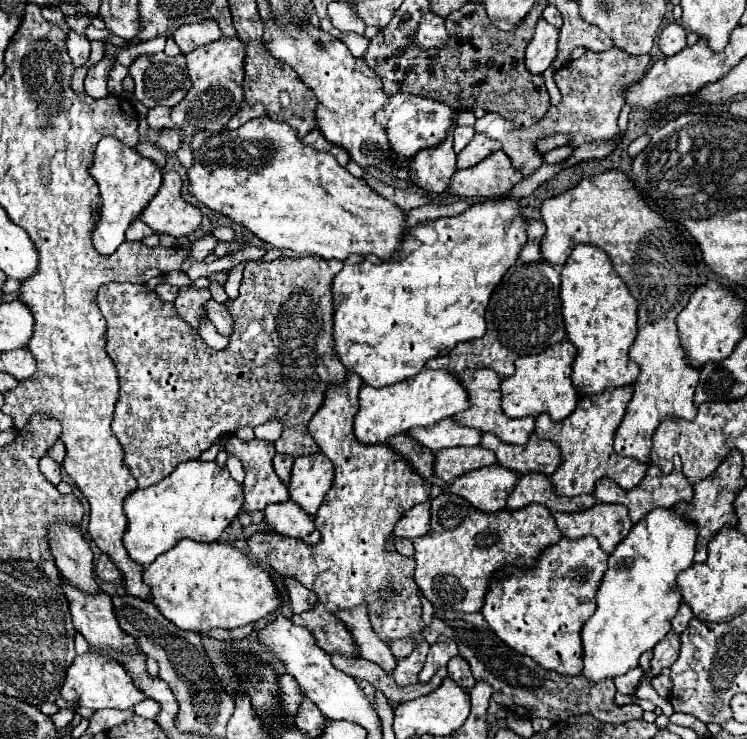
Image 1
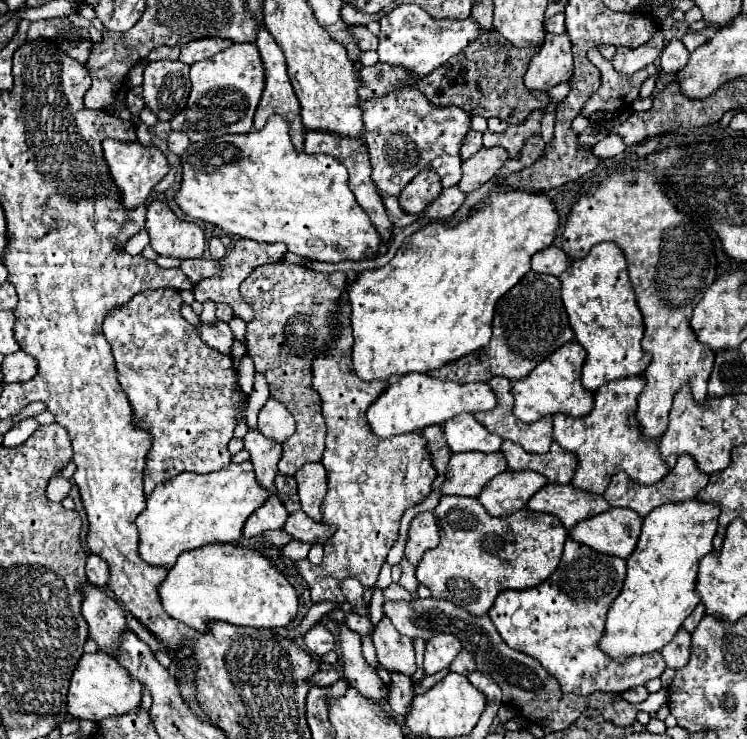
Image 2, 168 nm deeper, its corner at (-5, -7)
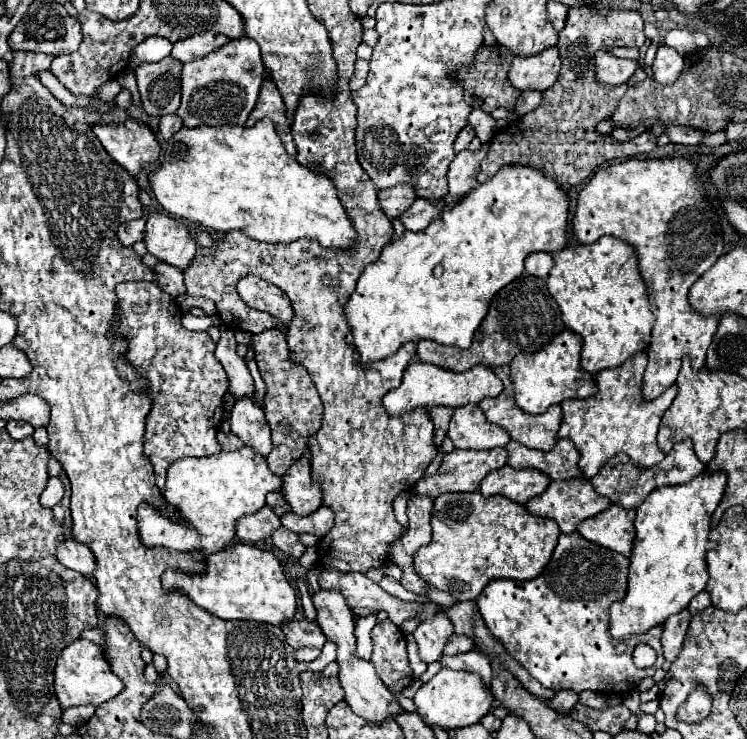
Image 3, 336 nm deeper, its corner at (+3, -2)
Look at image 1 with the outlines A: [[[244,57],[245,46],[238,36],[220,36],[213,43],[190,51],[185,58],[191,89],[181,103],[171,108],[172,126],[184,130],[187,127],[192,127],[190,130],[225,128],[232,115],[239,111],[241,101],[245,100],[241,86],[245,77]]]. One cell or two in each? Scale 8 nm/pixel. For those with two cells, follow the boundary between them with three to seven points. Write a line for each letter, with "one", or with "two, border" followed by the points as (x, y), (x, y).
A: one

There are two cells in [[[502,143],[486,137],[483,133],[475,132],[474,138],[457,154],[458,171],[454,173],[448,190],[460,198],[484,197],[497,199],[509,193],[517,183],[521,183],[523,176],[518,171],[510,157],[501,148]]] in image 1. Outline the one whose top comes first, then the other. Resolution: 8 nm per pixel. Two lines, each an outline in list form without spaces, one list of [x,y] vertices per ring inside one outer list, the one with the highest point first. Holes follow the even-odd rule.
[[[475,132],[474,138],[457,154],[457,166],[459,169],[467,169],[478,165],[495,151],[501,149],[502,143],[486,137],[483,133]]]
[[[502,148],[467,169],[454,173],[448,190],[460,198],[497,199],[509,193],[523,179]]]

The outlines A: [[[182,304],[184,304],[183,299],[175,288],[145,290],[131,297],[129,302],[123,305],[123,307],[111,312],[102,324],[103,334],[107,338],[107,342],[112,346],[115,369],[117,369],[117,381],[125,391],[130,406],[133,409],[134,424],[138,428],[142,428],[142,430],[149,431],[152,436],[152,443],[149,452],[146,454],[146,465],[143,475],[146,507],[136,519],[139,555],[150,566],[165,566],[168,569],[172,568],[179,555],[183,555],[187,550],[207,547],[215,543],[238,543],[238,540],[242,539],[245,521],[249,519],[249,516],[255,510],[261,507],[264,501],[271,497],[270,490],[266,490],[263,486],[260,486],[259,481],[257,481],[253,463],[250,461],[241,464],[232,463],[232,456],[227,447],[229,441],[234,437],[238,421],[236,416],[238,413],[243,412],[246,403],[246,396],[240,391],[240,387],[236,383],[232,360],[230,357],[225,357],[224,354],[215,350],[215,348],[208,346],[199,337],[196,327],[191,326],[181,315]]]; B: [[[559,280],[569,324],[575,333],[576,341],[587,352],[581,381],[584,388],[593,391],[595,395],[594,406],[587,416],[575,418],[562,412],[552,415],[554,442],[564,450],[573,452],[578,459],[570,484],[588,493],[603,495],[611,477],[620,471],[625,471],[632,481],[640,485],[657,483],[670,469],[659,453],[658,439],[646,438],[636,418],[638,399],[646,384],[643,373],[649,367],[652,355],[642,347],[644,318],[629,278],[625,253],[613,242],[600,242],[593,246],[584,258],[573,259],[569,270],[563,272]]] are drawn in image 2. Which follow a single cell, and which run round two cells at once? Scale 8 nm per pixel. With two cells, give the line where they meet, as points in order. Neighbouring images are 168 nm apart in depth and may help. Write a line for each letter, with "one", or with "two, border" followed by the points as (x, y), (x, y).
A: two, border (231, 463), (219, 469), (203, 473), (180, 471), (164, 482), (159, 483), (146, 495)
B: two, border (642, 374), (609, 381), (601, 385), (594, 392)

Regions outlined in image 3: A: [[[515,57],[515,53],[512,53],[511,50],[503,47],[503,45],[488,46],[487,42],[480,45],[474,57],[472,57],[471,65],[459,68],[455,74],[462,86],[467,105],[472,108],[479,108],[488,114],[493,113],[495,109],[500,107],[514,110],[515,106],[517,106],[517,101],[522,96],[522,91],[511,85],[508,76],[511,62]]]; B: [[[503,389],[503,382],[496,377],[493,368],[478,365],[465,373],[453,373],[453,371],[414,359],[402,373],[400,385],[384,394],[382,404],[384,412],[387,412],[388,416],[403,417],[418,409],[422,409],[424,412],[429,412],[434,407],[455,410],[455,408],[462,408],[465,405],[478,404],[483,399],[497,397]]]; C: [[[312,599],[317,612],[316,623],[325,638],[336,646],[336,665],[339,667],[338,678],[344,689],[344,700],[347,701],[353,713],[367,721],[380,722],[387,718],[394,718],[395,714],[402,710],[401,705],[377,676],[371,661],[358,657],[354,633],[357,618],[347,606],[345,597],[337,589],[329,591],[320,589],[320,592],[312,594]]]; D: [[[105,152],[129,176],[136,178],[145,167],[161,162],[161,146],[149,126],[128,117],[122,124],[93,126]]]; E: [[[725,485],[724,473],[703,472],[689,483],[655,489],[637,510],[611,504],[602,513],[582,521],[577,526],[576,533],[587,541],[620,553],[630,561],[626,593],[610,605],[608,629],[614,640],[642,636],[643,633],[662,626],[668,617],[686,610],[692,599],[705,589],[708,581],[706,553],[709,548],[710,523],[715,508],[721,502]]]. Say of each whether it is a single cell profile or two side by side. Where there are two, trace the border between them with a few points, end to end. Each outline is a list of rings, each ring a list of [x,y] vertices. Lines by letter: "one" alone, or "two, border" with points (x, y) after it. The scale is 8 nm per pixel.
A: one
B: one
C: one
D: one
E: two, border (636, 510), (633, 520), (635, 534), (628, 558)

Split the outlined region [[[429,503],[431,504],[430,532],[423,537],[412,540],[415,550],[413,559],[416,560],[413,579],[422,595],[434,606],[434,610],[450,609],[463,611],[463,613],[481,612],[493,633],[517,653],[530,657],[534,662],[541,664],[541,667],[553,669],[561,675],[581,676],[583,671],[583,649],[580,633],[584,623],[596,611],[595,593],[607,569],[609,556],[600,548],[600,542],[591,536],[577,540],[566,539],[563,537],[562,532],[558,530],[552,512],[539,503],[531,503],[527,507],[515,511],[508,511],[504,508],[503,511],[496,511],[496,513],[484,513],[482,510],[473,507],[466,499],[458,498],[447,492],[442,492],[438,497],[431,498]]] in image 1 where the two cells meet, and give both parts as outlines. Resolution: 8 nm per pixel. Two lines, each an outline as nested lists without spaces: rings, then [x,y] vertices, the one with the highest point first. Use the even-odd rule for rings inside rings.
[[[447,492],[431,498],[429,503],[431,504],[430,532],[412,540],[415,550],[413,559],[416,560],[413,579],[422,595],[434,606],[434,610],[481,612],[489,578],[507,565],[531,566],[544,548],[557,543],[563,537],[552,512],[539,503],[531,503],[515,511],[504,508],[503,511],[496,511],[496,513],[484,513],[473,507],[466,499]]]
[[[586,536],[577,540],[562,537],[557,543],[544,548],[531,566],[507,565],[489,578],[481,614],[493,633],[517,653],[561,675],[581,676],[583,649],[580,633],[584,623],[596,611],[595,593],[607,569],[608,556],[595,537]]]

